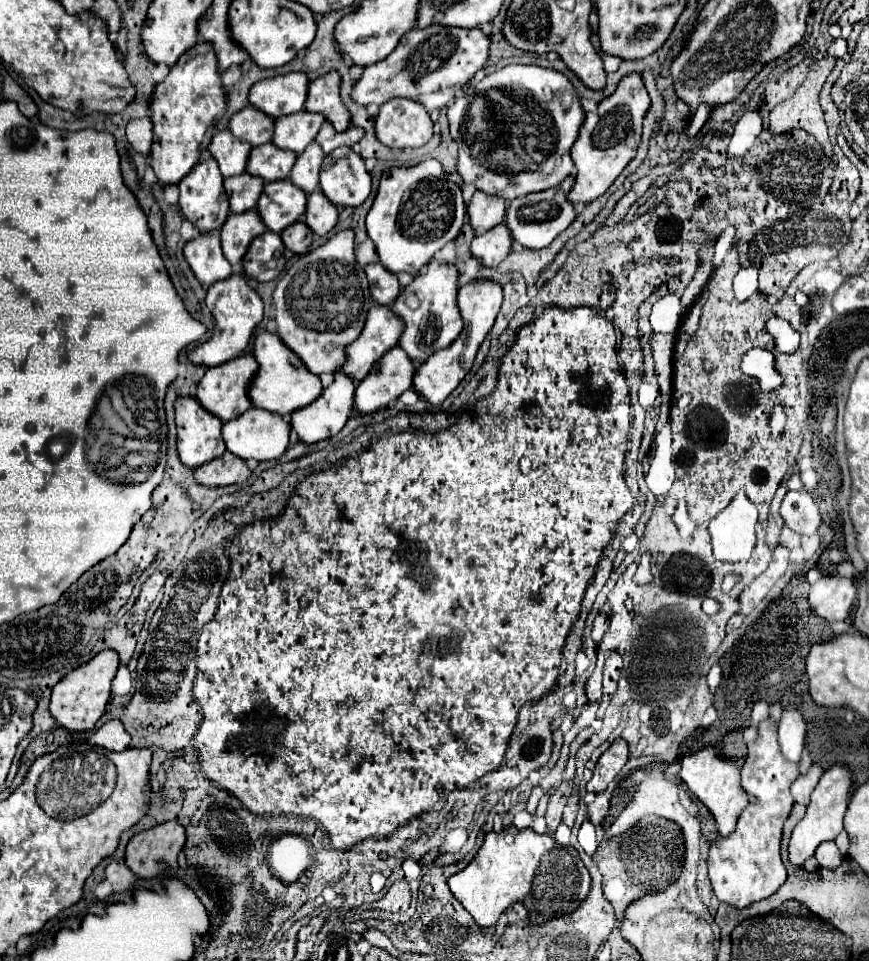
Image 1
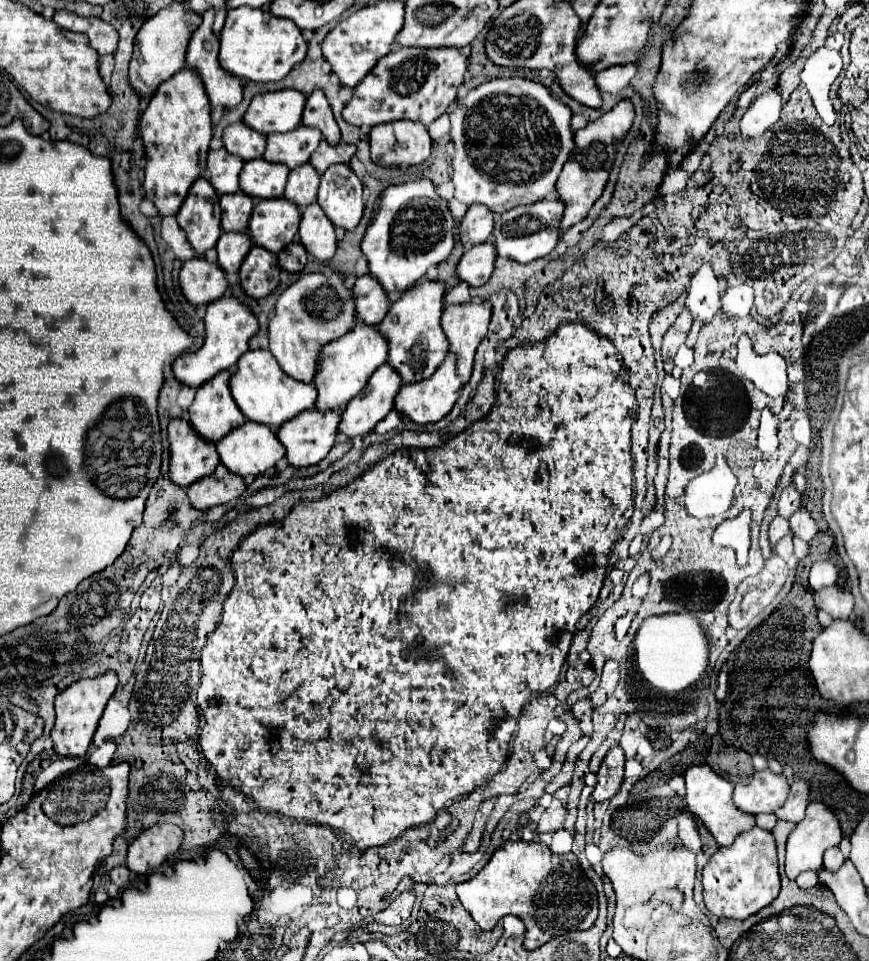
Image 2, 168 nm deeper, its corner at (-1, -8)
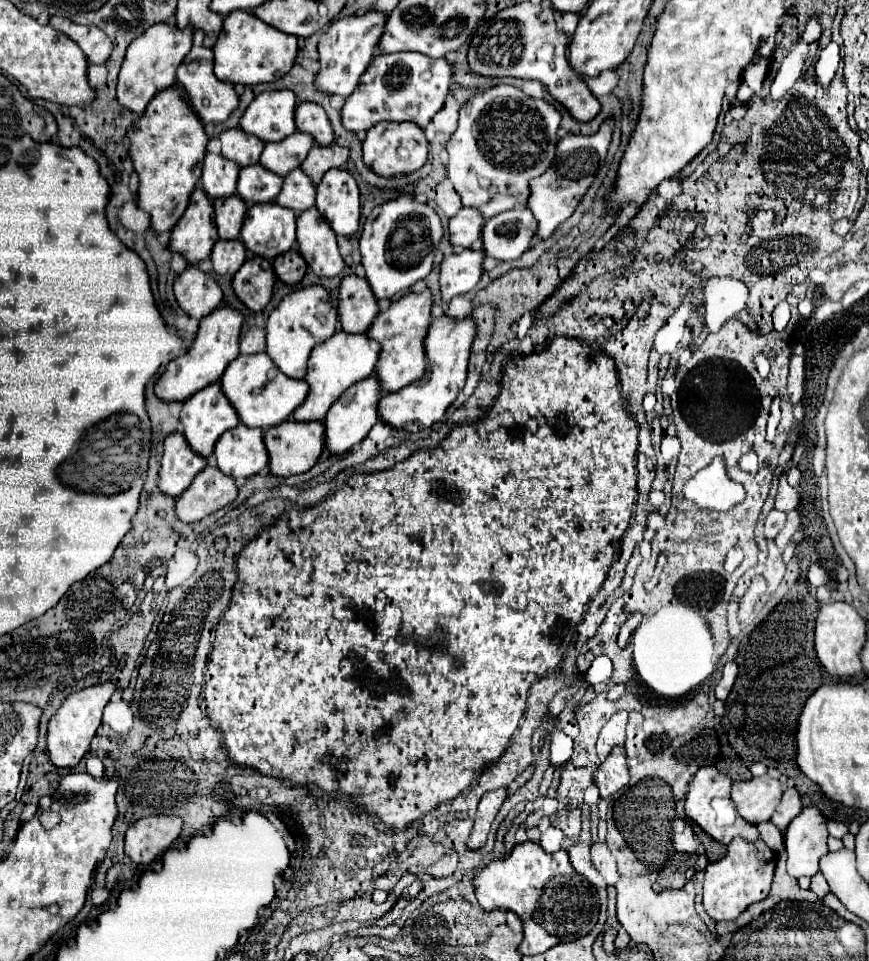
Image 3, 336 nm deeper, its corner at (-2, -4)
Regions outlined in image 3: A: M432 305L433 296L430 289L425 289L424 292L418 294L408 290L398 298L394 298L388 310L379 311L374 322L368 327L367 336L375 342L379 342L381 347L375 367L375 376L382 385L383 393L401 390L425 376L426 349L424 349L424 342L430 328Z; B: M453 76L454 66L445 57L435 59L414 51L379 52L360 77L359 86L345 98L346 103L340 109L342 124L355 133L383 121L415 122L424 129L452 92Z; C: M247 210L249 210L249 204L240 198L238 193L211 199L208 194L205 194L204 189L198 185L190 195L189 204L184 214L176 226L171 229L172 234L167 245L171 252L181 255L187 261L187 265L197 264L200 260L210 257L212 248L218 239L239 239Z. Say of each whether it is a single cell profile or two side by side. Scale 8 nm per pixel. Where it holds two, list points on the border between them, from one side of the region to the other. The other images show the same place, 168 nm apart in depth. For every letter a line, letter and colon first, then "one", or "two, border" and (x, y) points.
A: one
B: one
C: two, border (213, 199), (214, 221), (219, 238)

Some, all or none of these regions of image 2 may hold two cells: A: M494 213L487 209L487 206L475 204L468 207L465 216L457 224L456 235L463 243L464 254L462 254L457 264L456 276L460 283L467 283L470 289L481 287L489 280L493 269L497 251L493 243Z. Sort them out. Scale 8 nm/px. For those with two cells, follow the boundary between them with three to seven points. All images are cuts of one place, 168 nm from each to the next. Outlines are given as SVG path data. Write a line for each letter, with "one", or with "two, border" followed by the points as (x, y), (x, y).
A: two, border (492, 240), (477, 243), (464, 249)

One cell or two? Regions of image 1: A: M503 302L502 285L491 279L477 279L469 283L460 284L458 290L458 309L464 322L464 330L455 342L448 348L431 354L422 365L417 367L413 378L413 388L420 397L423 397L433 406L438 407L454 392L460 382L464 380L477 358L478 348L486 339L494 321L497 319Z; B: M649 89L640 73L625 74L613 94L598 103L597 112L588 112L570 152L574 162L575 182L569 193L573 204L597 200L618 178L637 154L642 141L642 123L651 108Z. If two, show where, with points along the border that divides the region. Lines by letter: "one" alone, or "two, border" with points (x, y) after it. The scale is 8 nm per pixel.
A: one
B: one

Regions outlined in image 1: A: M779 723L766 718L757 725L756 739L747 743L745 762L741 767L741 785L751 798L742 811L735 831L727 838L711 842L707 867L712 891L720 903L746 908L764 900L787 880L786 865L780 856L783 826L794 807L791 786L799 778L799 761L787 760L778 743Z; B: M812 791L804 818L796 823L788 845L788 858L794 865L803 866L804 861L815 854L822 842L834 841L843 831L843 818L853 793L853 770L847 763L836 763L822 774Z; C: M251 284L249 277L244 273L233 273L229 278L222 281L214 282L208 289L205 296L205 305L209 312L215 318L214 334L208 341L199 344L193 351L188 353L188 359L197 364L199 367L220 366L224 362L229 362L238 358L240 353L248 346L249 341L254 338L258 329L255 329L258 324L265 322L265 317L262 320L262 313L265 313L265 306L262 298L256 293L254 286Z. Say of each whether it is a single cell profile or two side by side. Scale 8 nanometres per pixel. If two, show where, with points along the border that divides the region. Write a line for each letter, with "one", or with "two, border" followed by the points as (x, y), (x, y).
A: one
B: one
C: one

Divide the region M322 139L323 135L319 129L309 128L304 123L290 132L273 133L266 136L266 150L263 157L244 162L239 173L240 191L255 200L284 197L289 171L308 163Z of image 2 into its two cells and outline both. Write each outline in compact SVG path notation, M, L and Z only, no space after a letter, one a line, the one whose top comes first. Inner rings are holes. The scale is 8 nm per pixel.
M302 123L295 130L284 133L273 133L266 136L266 150L263 159L275 165L287 166L294 170L308 163L323 139L319 129L309 128Z
M263 157L244 162L239 173L240 191L255 200L284 197L289 171L287 166L266 162Z

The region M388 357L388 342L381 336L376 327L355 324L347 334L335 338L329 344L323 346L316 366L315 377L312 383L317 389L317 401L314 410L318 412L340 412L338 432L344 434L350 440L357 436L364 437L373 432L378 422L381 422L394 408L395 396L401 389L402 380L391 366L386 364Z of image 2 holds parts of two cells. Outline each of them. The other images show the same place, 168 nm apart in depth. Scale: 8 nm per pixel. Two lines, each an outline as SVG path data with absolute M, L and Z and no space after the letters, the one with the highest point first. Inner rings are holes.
M355 324L347 334L335 338L329 344L323 346L316 366L315 377L312 383L317 389L317 401L314 410L318 412L335 411L345 409L347 403L363 391L373 372L382 364L386 364L388 357L388 342L381 336L376 327Z
M379 366L363 391L351 398L345 409L340 411L338 432L350 440L373 432L376 424L393 410L401 385L401 377L391 366Z

